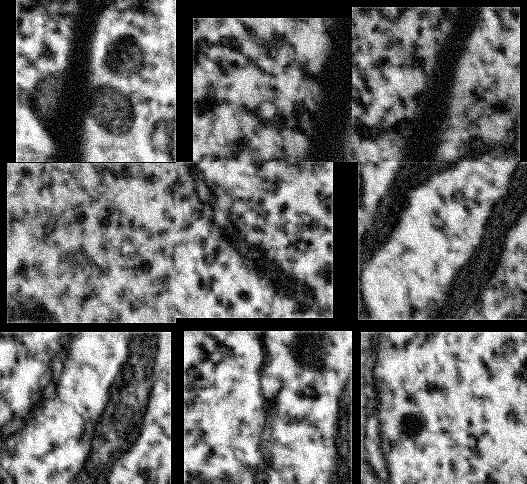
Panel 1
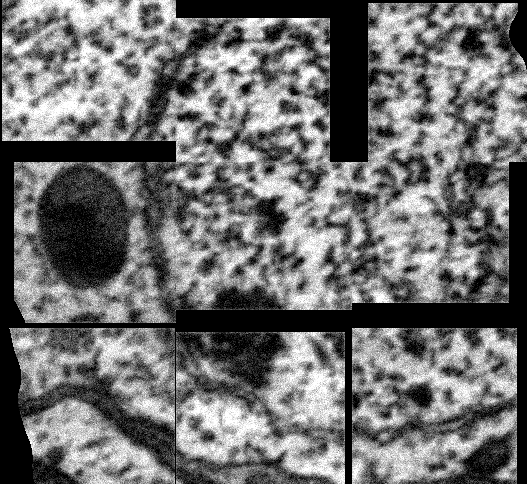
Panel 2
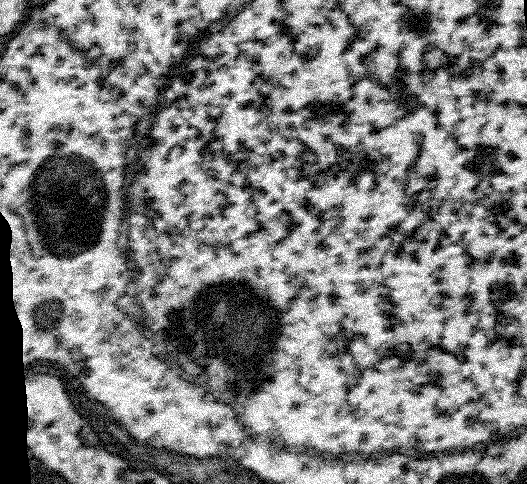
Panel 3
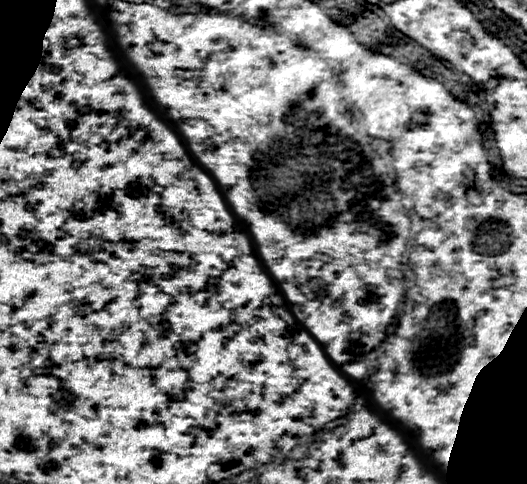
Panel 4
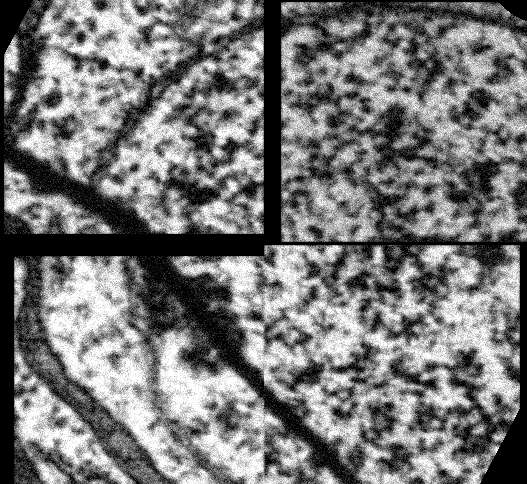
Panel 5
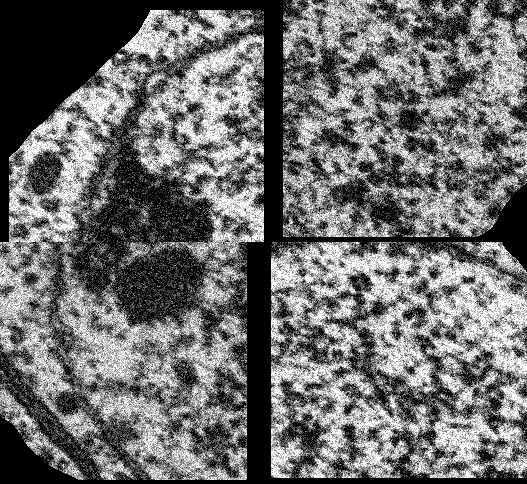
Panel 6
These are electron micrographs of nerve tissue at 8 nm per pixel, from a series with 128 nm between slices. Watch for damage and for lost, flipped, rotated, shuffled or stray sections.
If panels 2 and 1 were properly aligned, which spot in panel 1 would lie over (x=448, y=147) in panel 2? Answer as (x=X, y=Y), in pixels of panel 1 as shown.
(x=243, y=82)

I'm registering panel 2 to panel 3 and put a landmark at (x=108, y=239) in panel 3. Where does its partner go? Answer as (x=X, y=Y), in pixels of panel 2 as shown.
(x=123, y=259)

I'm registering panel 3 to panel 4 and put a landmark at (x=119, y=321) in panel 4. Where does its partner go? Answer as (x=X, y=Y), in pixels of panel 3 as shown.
(x=388, y=114)

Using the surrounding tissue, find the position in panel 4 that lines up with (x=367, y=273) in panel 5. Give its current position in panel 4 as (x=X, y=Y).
(x=150, y=249)

